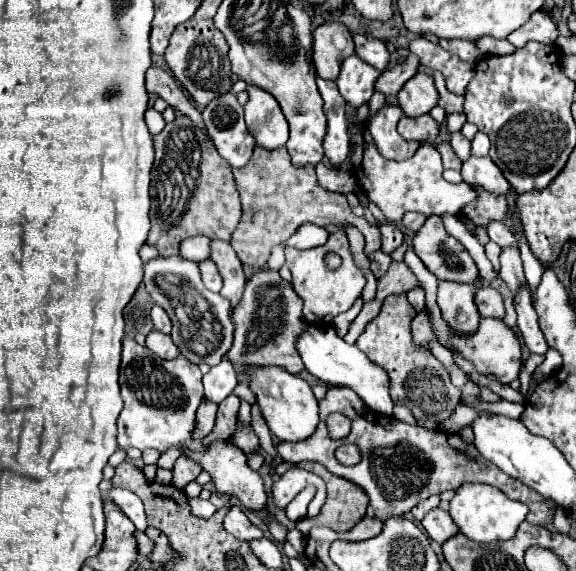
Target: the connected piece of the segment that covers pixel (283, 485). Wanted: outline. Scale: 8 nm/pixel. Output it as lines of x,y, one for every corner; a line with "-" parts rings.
290,467
278,479
278,483
274,483
274,487
272,487
272,501
274,501
274,505
284,509
308,485
314,485
318,489
318,495
322,495
322,505
324,505
324,499
326,499
326,485
324,485
324,481
318,475
314,475
314,473
306,471
306,469
300,469
300,467

